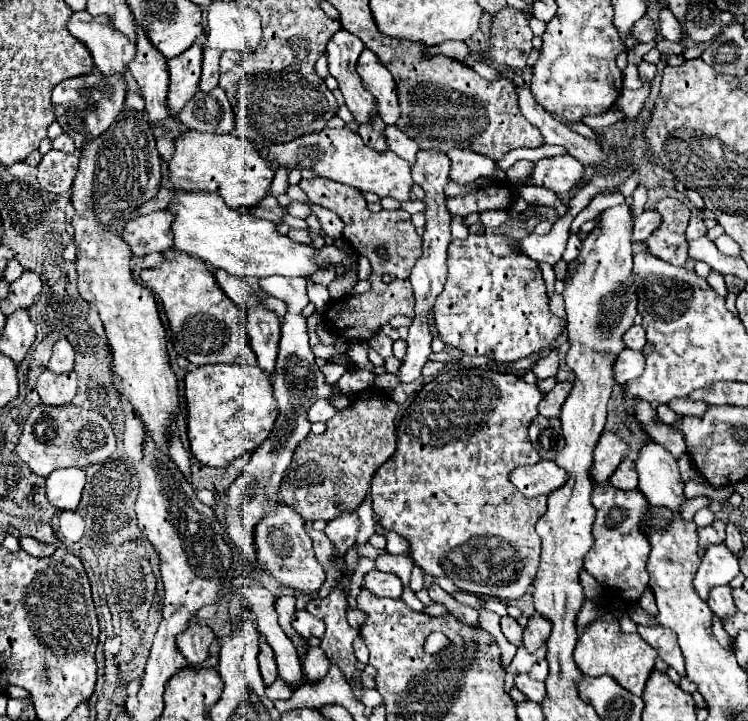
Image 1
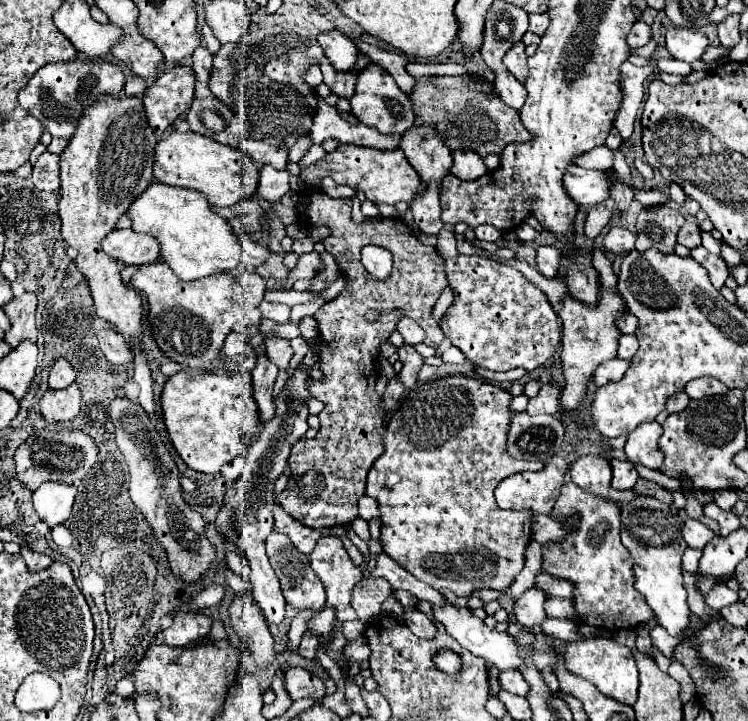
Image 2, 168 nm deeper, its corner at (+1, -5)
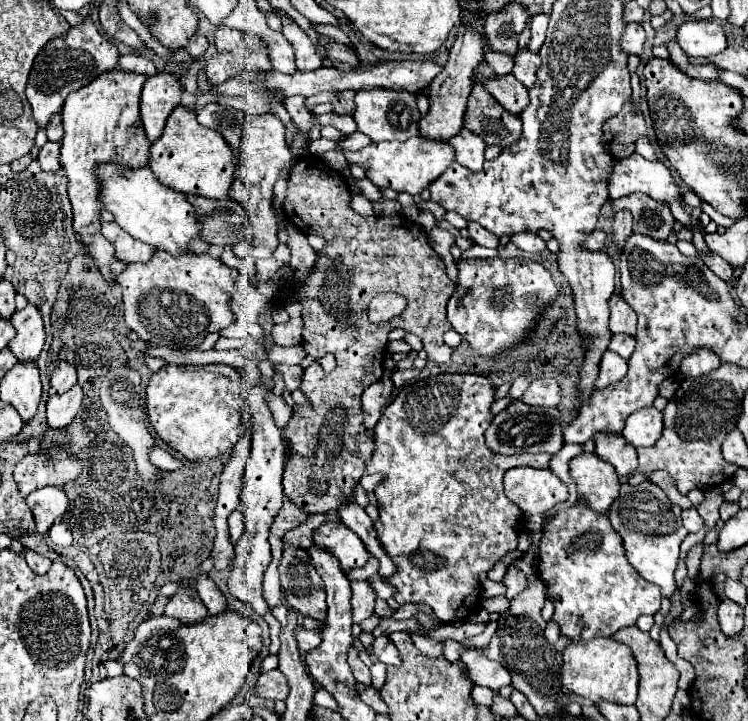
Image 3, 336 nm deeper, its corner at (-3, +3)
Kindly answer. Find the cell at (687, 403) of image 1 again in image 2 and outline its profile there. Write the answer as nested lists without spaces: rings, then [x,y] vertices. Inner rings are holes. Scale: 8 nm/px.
[[[678,393],[666,401],[666,409],[668,413],[680,413],[682,409],[686,409],[686,403],[690,403],[690,397],[686,397],[686,393]]]

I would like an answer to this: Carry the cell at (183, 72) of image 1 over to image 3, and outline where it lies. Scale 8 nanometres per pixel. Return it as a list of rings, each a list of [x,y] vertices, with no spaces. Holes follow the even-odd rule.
[[[156,73],[154,77],[148,77],[148,81],[142,87],[140,117],[150,143],[154,143],[162,135],[166,119],[170,111],[180,105],[180,99],[182,85],[178,77],[170,73]]]

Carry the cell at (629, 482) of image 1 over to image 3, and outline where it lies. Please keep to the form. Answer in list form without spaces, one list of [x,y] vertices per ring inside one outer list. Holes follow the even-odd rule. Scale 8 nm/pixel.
[[[596,433],[594,443],[596,443],[596,455],[602,461],[610,463],[618,475],[632,473],[638,467],[636,447],[632,447],[622,435]]]

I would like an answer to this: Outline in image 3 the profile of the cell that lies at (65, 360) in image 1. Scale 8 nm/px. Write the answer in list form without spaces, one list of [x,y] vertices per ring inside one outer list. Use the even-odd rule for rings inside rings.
[[[60,361],[50,377],[50,385],[56,393],[66,393],[72,385],[76,385],[76,369],[70,363]]]

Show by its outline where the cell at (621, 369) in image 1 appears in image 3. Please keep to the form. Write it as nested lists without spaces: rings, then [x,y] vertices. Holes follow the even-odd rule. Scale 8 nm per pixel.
[[[606,351],[602,361],[600,361],[600,373],[598,373],[598,381],[596,381],[596,387],[598,389],[604,389],[612,383],[618,383],[628,371],[628,363],[626,359],[618,357],[618,353],[612,353],[612,351]]]

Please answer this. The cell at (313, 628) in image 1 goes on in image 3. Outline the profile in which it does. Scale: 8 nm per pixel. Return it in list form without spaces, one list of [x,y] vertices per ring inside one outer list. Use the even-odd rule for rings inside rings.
[[[300,629],[298,633],[296,633],[296,641],[298,641],[298,647],[300,647],[300,651],[304,651],[304,653],[308,653],[308,651],[312,651],[322,639],[320,639],[320,635],[316,633],[316,631],[306,631],[306,629]]]

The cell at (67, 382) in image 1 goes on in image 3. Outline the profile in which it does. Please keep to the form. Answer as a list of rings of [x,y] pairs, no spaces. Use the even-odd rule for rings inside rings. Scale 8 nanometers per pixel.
[[[74,385],[70,391],[58,395],[50,395],[46,403],[46,415],[48,415],[48,427],[52,429],[64,429],[72,423],[82,403],[82,387]]]

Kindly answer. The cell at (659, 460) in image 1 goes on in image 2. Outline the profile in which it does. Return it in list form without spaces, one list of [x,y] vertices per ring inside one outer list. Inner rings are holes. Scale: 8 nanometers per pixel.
[[[652,421],[652,423],[642,423],[638,425],[626,441],[624,453],[628,457],[628,461],[644,465],[652,471],[660,471],[662,467],[662,449],[658,445],[658,439],[662,435],[662,425]]]

